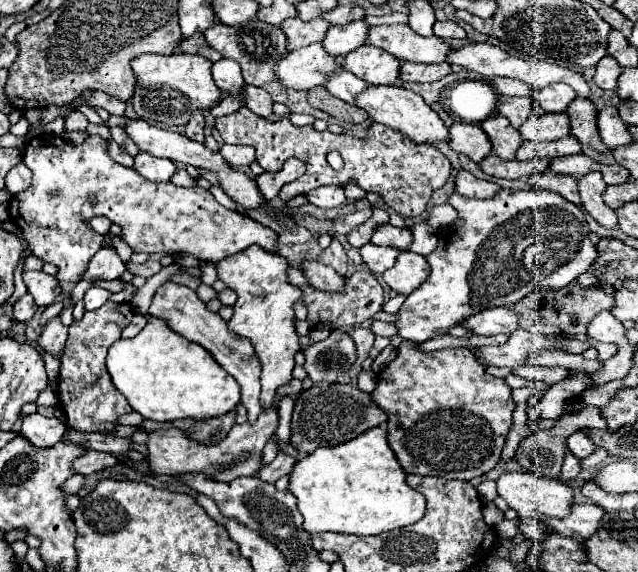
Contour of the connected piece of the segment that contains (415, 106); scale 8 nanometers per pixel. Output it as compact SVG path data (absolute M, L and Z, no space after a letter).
M370 85L360 97L356 97L356 105L366 109L370 117L376 123L382 123L404 137L412 139L418 145L434 145L436 141L448 141L448 127L440 119L440 115L414 91L408 91L404 87L392 87L392 85Z

